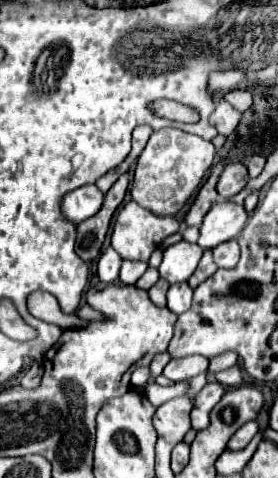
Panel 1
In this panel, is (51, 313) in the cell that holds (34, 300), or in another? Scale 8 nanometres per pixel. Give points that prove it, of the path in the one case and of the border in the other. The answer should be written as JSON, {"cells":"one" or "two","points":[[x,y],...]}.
{"cells":"one","points":[[43,305]]}

